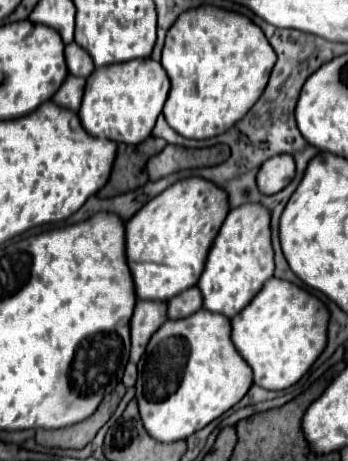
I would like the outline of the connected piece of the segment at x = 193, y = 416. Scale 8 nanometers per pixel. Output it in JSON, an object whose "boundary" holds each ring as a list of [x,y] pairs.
{"boundary":[[[199,309],[199,313],[179,319],[179,321],[165,321],[159,331],[151,337],[147,345],[147,353],[139,361],[139,377],[135,385],[135,399],[139,405],[141,421],[145,431],[159,443],[175,443],[187,439],[195,431],[209,425],[213,419],[229,411],[237,405],[249,387],[253,385],[251,369],[243,359],[239,359],[233,343],[231,343],[231,325],[229,319],[223,315],[211,315],[209,311]]]}

